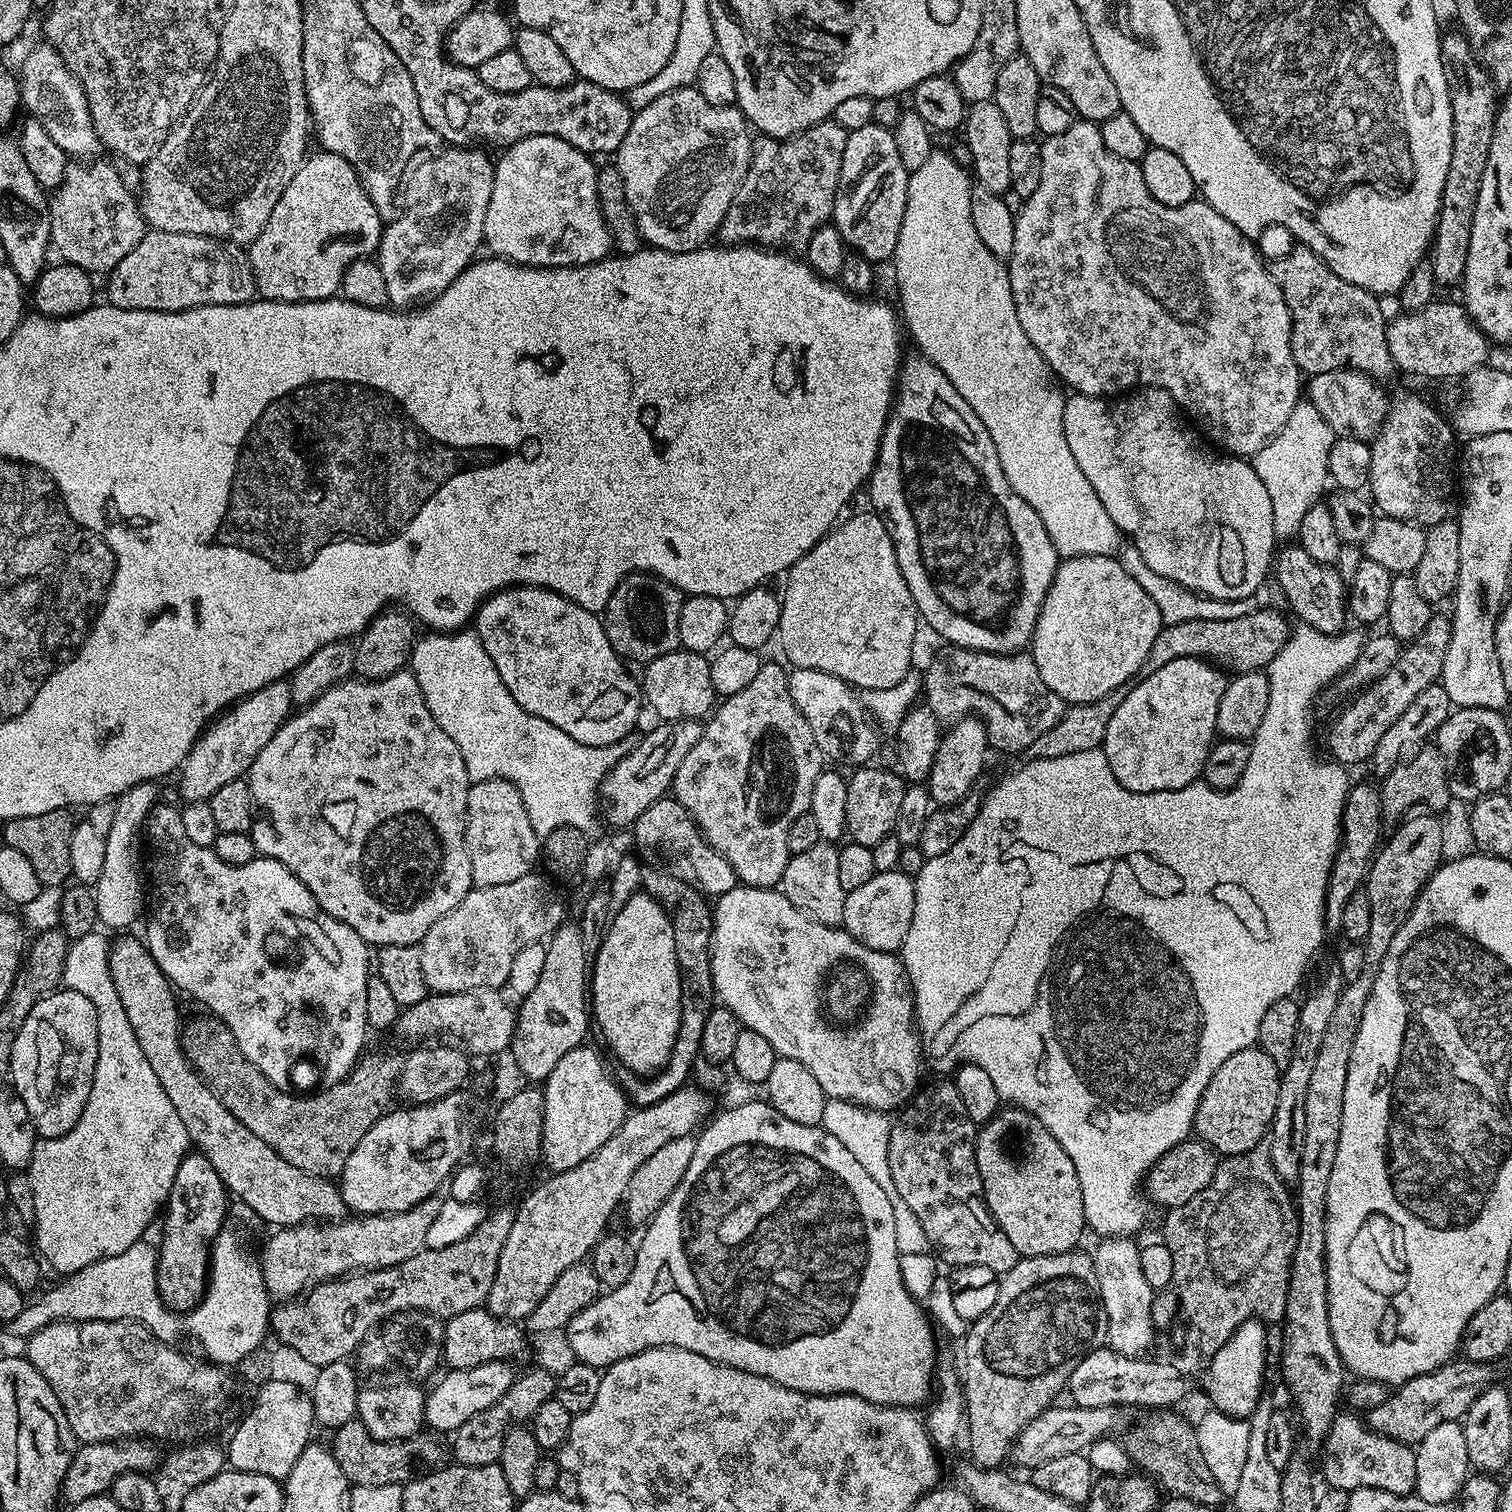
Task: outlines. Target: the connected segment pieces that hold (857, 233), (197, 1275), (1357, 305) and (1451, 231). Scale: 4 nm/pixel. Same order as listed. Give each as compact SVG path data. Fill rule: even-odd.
M870 123L862 126L862 130L848 133L846 154L842 154L842 166L838 178L838 191L832 207L831 223L836 225L845 245L851 251L862 254L867 260L873 262L891 261L892 255L896 253L898 234L902 230L902 222L906 214L909 175L910 173L902 164L901 155L898 154L893 129Z
M192 1150L178 1162L178 1174L174 1174L174 1186L170 1194L164 1216L164 1237L158 1243L157 1290L165 1307L177 1312L190 1312L204 1297L209 1280L211 1247L219 1232L225 1227L224 1216L228 1214L228 1191L214 1170L210 1160L200 1152Z
M1296 246L1284 258L1271 261L1270 271L1274 282L1282 290L1282 298L1292 315L1290 350L1301 373L1313 377L1330 370L1349 368L1373 378L1384 378L1380 376L1388 376L1394 372L1390 346L1386 346L1386 321L1382 310L1378 310L1375 292L1368 292L1362 286L1354 286L1354 282L1346 282L1346 278L1338 278L1338 274L1334 274L1334 270L1330 270L1330 266L1326 266L1326 262L1318 258L1318 254L1303 246Z
M1445 31L1440 37L1442 70L1446 74L1452 111L1450 170L1446 170L1446 186L1442 186L1436 230L1430 245L1432 273L1440 286L1459 285L1464 278L1466 254L1470 254L1470 230L1474 226L1474 210L1478 206L1478 190L1482 190L1482 174L1486 174L1486 158L1490 158L1490 142L1494 142L1498 111L1498 89L1495 82L1476 61L1467 36L1463 31L1455 31Z

